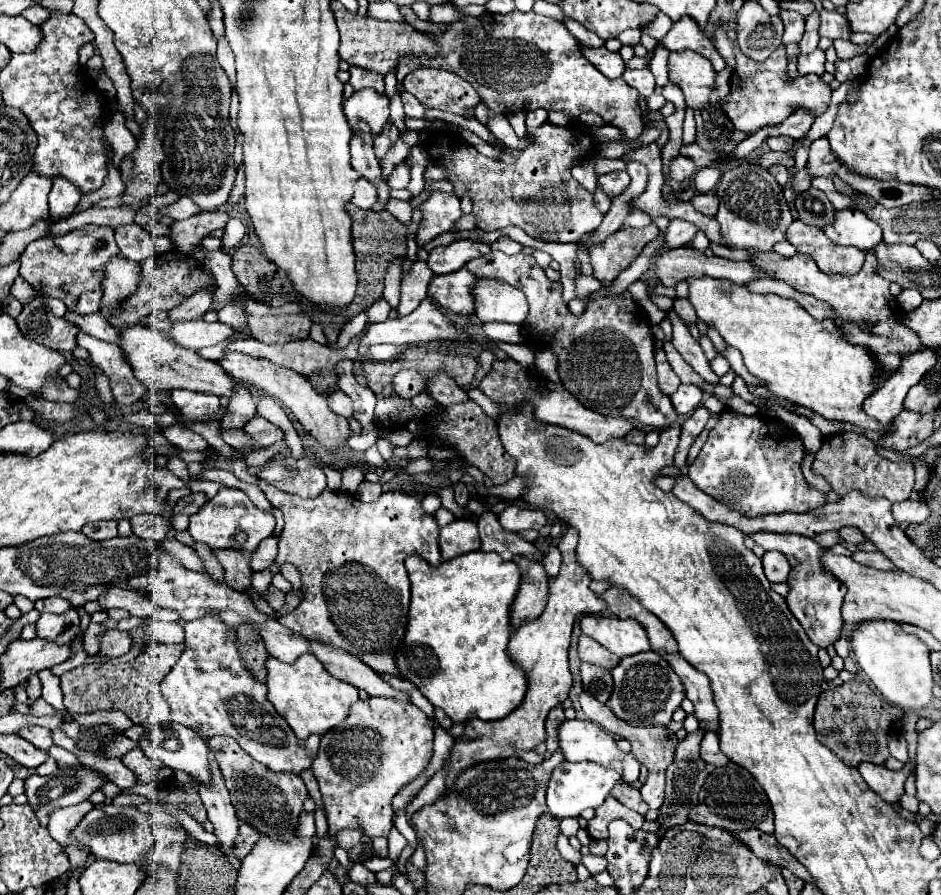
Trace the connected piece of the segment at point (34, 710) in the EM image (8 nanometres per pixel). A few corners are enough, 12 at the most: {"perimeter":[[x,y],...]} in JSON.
{"perimeter":[[42,697],[34,701],[30,715],[40,717],[57,715],[65,717],[61,712],[46,703]]}

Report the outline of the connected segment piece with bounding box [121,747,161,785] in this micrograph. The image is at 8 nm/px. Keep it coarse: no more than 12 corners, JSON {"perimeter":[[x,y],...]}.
{"perimeter":[[141,747],[123,755],[125,767],[139,785],[153,781],[161,763],[149,759]]}

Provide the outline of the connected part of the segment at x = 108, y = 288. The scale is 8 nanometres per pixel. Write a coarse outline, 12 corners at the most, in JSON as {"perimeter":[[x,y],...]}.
{"perimeter":[[113,257],[105,267],[107,317],[141,279],[135,261]]}

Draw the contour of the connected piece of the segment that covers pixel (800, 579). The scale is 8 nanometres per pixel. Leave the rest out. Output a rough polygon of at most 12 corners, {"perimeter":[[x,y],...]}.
{"perimeter":[[761,531],[765,551],[789,559],[787,605],[819,647],[843,627],[847,587],[803,535]]}

